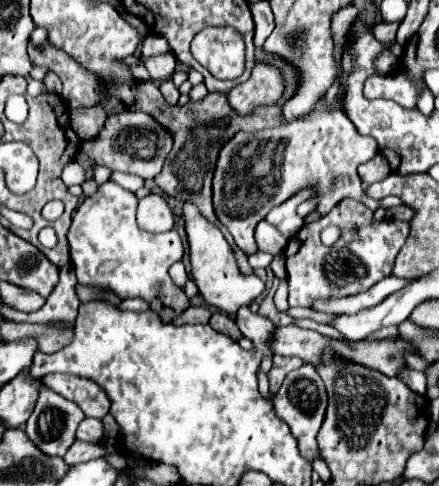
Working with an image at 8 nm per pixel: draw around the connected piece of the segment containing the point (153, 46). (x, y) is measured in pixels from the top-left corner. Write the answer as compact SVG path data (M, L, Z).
M150 35L146 37L144 45L142 45L142 57L150 57L150 55L164 55L170 53L168 41L162 35Z

